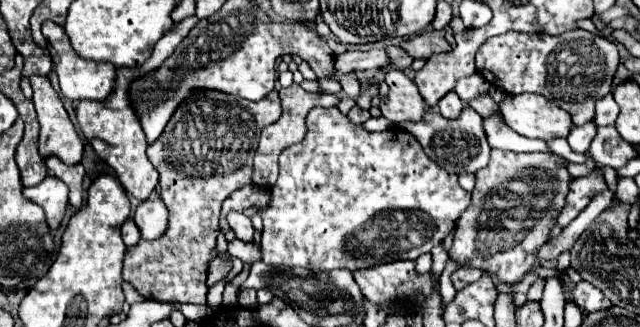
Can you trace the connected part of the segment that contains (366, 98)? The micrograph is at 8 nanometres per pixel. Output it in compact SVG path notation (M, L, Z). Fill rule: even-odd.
M370 86L363 94L356 99L356 104L362 109L369 110L371 106L371 99L378 94L377 86Z

